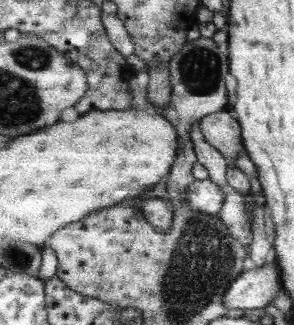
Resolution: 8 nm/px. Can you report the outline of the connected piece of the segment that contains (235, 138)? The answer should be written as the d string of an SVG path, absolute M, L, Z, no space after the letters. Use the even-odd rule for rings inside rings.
M231 109L207 115L200 121L206 140L228 160L235 161L243 149L246 151L242 136L243 127Z

